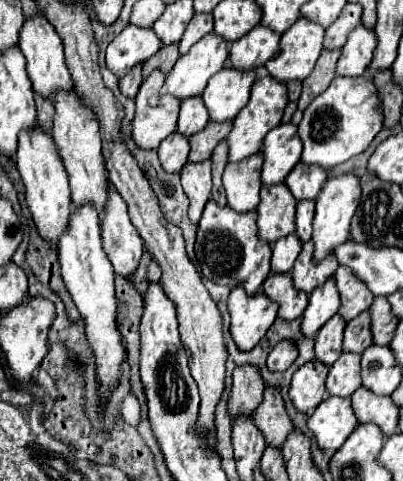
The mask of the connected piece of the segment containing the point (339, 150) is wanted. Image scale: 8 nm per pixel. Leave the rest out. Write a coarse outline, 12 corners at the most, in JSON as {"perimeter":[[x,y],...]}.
{"perimeter":[[365,76],[333,78],[303,112],[301,162],[331,170],[381,128]]}

